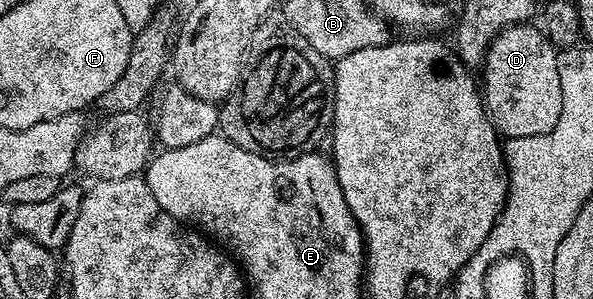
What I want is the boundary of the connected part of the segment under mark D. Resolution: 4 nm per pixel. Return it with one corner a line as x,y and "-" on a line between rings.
540,25
509,26
493,37
485,53
483,97
485,111
498,135
530,138
551,132
563,112
563,84
559,84
559,50

